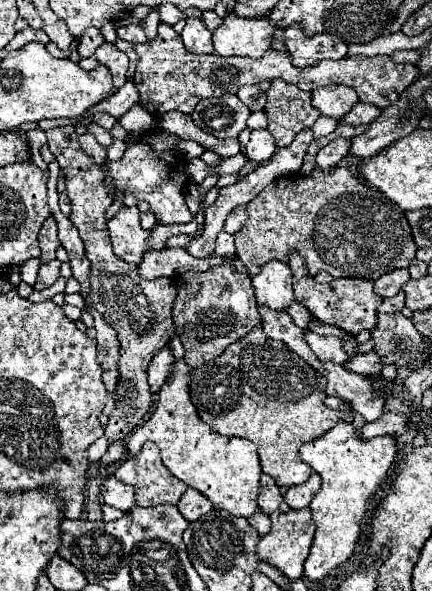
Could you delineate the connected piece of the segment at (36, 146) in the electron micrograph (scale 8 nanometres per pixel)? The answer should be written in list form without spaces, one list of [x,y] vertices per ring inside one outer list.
[[[38,127],[34,131],[28,131],[28,143],[30,143],[30,155],[32,155],[32,161],[36,167],[40,167],[44,173],[48,173],[48,165],[42,161],[40,154],[40,148],[47,142],[44,131]]]

